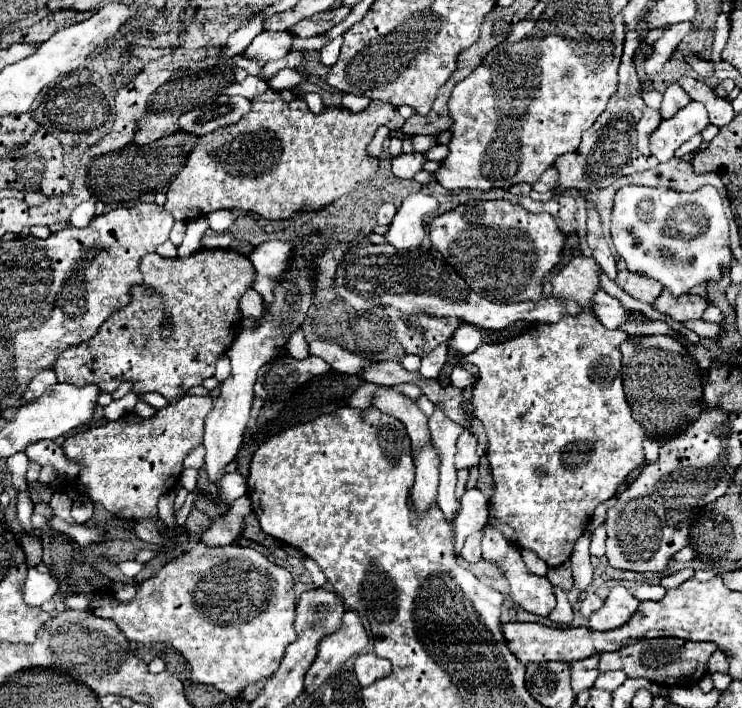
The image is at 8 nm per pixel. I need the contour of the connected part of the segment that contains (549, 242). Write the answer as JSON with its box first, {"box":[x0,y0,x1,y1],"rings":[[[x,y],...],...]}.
{"box":[429,200,563,302],"rings":[[[469,200],[459,204],[455,210],[449,210],[429,222],[429,238],[433,248],[445,256],[473,292],[499,302],[539,300],[543,278],[559,262],[563,248],[563,234],[551,214],[533,214],[509,200]]]}

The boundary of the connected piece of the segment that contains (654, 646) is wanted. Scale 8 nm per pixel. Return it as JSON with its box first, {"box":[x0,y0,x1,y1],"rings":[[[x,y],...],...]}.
{"box":[599,638,717,686],"rings":[[[653,638],[641,640],[625,646],[619,652],[605,652],[599,660],[599,672],[605,670],[623,670],[629,678],[647,678],[659,686],[691,686],[697,684],[707,674],[707,664],[711,654],[717,650],[709,642],[693,642],[681,638]]]}

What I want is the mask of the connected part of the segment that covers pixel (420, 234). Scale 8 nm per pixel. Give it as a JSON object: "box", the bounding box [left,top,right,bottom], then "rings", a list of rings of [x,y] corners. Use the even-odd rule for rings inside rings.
{"box":[385,192,439,250],"rings":[[[423,192],[409,194],[399,206],[385,240],[399,250],[419,246],[425,238],[425,222],[435,214],[437,208],[439,202],[433,196]]]}

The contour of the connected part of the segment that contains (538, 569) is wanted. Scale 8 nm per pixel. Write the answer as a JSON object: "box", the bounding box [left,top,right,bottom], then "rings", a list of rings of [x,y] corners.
{"box":[521,550,547,576],"rings":[[[521,550],[521,554],[523,554],[525,564],[531,568],[531,572],[541,574],[541,576],[545,576],[545,574],[547,574],[547,564],[545,564],[545,562],[541,562],[541,558],[537,558],[533,552],[527,552],[527,550]]]}

